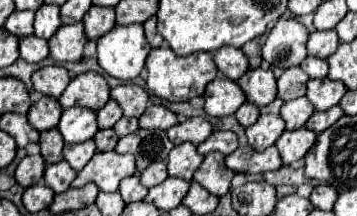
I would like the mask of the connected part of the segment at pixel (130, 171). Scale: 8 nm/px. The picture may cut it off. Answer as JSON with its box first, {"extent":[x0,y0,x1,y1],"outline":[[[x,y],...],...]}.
{"extent":[72,151,134,191],"outline":[[[116,151],[96,153],[72,181],[72,187],[84,187],[92,181],[100,187],[100,191],[118,191],[118,183],[124,177],[134,175],[134,171],[134,155],[120,155]]]}

